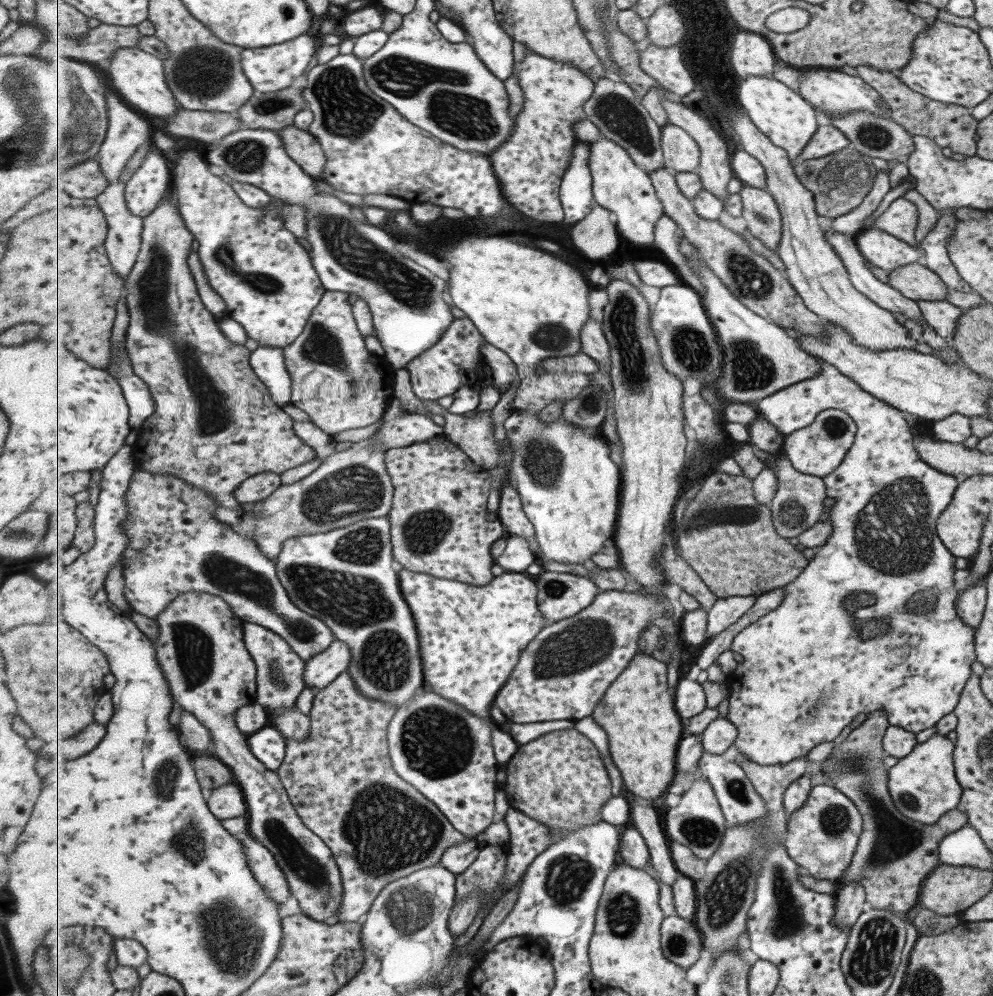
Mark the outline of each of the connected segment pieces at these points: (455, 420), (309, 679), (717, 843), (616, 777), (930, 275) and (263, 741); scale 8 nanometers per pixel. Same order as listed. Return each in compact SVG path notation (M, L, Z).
M422 400L424 408L431 414L443 414L445 416L445 426L442 426L442 433L447 435L451 442L458 444L477 464L486 469L494 468L500 464L500 446L495 438L495 425L493 409L481 411L473 417L465 414L456 415L439 406L435 400Z
M335 640L325 652L306 661L306 686L313 686L317 691L330 686L350 668L352 658L350 646Z
M696 781L682 795L676 807L666 809L665 831L669 839L691 848L695 856L709 860L719 850L726 835L726 816L722 805L709 781Z
M585 717L576 721L576 727L597 746L597 750L601 754L601 760L603 760L607 772L609 772L611 784L613 784L613 796L618 797L620 795L620 787L624 782L621 773L613 762L613 758L611 758L609 733L593 717Z
M921 262L909 263L905 266L900 266L895 268L888 273L887 283L893 290L897 290L901 296L905 296L911 300L925 300L925 301L935 301L943 300L947 297L947 286L945 283L937 276L931 269L924 267Z
M272 723L248 736L248 740L251 752L267 769L279 771L286 763L288 738Z

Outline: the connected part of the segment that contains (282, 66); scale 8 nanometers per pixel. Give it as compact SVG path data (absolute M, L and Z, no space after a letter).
M302 35L297 40L291 40L284 44L277 44L271 47L243 50L243 68L245 76L253 84L255 91L261 94L281 91L291 87L291 84L310 70L311 62L315 60L317 49L319 47L318 39L313 36Z

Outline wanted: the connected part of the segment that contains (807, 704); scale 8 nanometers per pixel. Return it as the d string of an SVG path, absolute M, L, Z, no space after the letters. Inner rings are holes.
M821 359L817 361L821 364L821 371L818 372L818 375L792 384L788 388L757 402L760 414L772 422L784 435L793 434L805 428L815 420L816 414L827 409L845 411L858 425L854 444L844 456L842 464L831 475L822 478L827 488L827 496L832 500L829 517L825 521L831 524L831 535L821 545L813 559L808 562L809 567L801 573L801 576L785 586L787 594L783 604L737 634L732 644L731 650L740 654L744 661L737 663L736 669L728 675L727 680L732 693L728 706L724 707L724 714L739 729L734 744L735 748L739 750L739 753L743 753L751 760L764 765L787 764L807 756L816 744L837 738L839 732L850 724L853 717L861 713L869 715L876 710L882 710L885 712L887 724L913 733L931 728L942 716L949 714L955 708L960 692L971 674L971 664L976 660L973 643L974 632L969 626L963 624L963 620L959 618L956 611L958 592L955 590L955 584L953 584L951 577L955 571L954 557L947 552L948 550L936 536L936 519L951 501L959 478L936 471L935 468L931 468L931 465L925 464L925 461L919 458L914 447L914 436L911 435L909 426L901 416L900 410L871 396L871 393L859 388L858 384L855 384L849 377L843 376L835 367L825 361ZM909 638L919 638L919 644L915 646L904 644L904 641L908 641Z

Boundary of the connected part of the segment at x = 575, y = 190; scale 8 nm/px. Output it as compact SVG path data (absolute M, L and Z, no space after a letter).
M575 143L573 160L563 175L560 197L565 211L563 222L575 225L583 220L595 206L594 176L589 167L590 143Z

